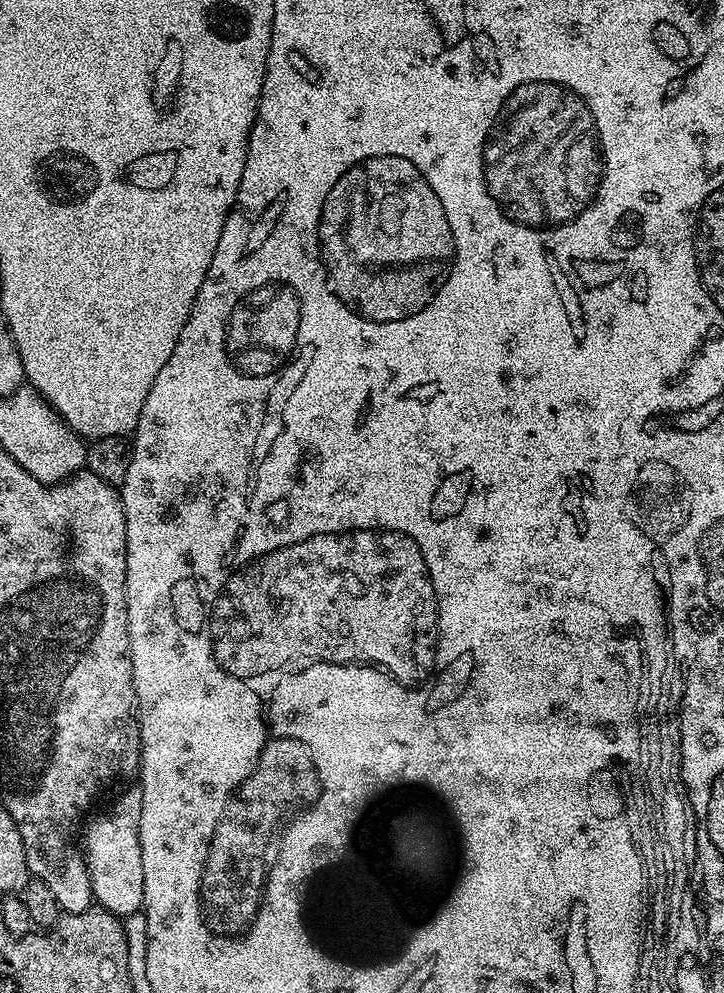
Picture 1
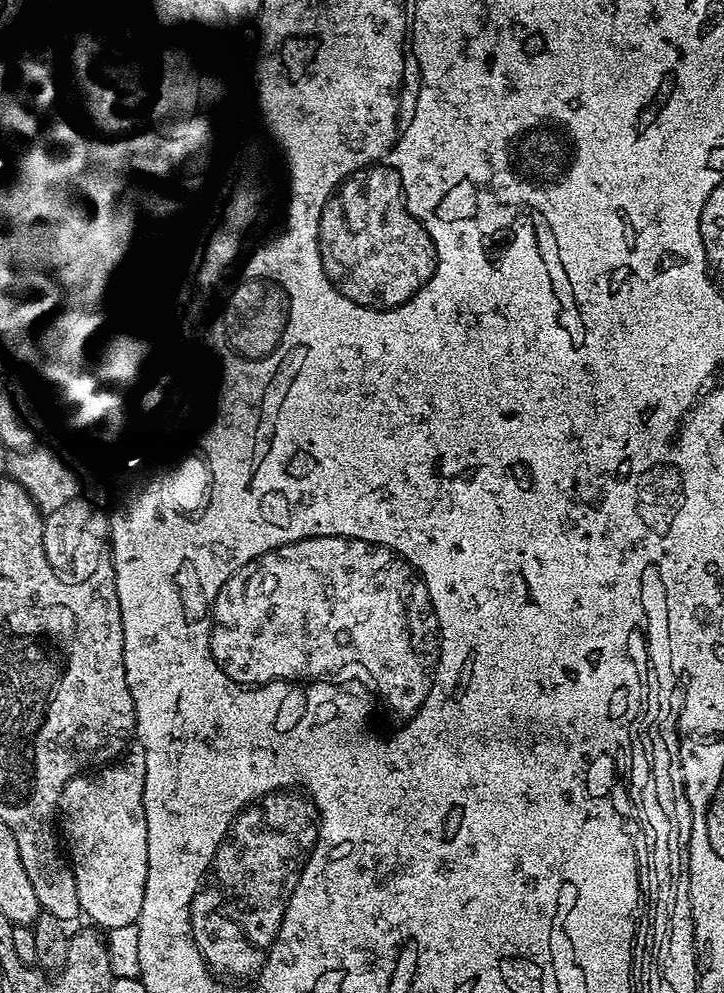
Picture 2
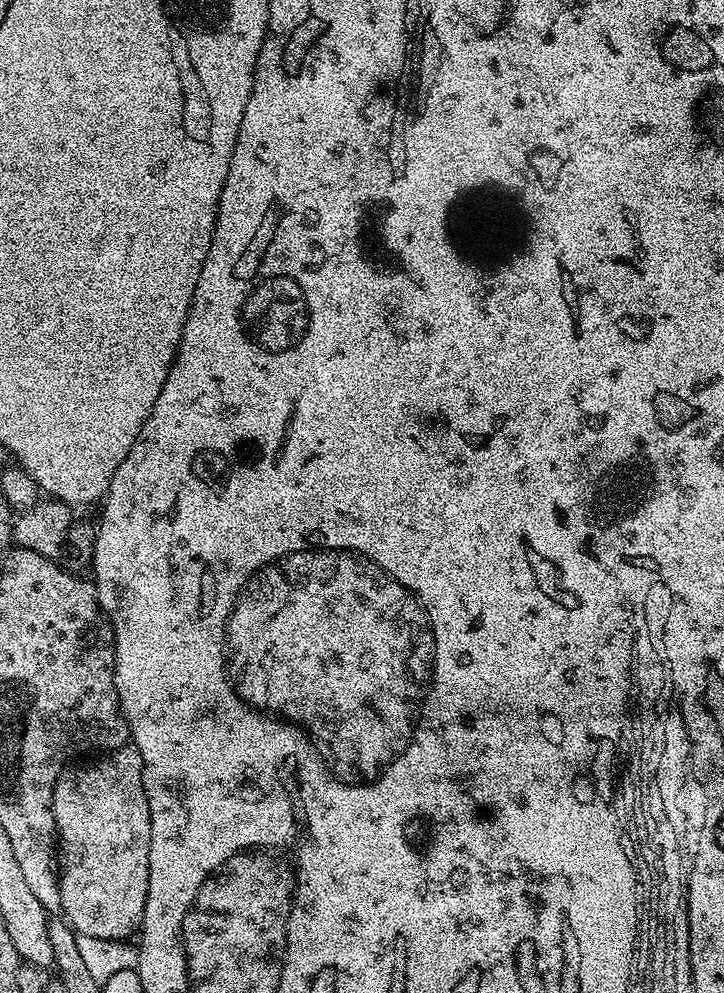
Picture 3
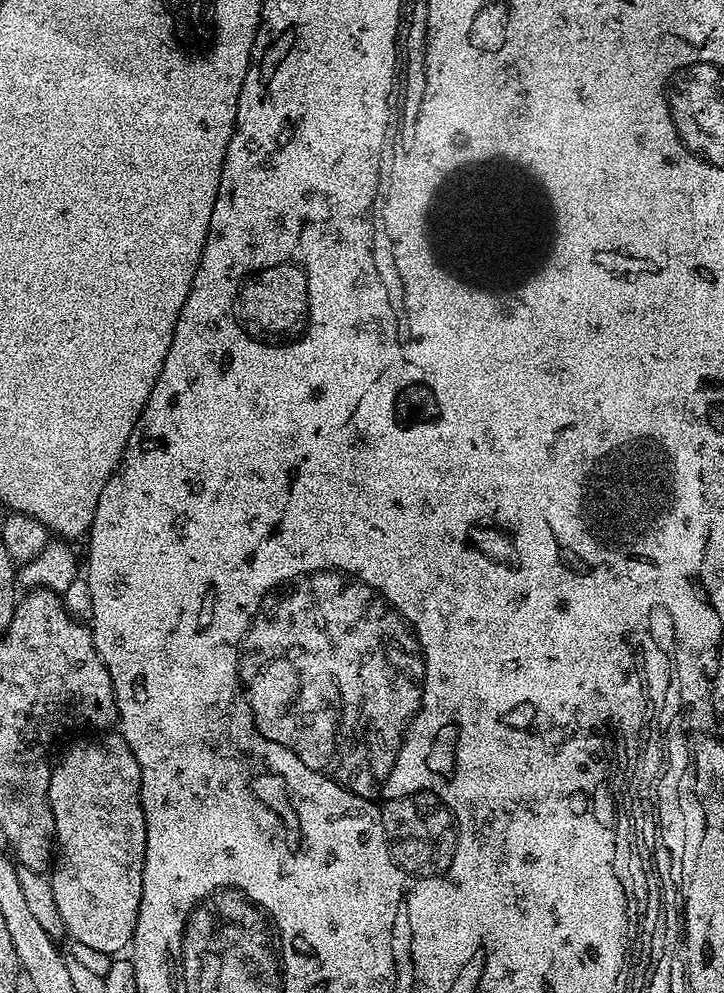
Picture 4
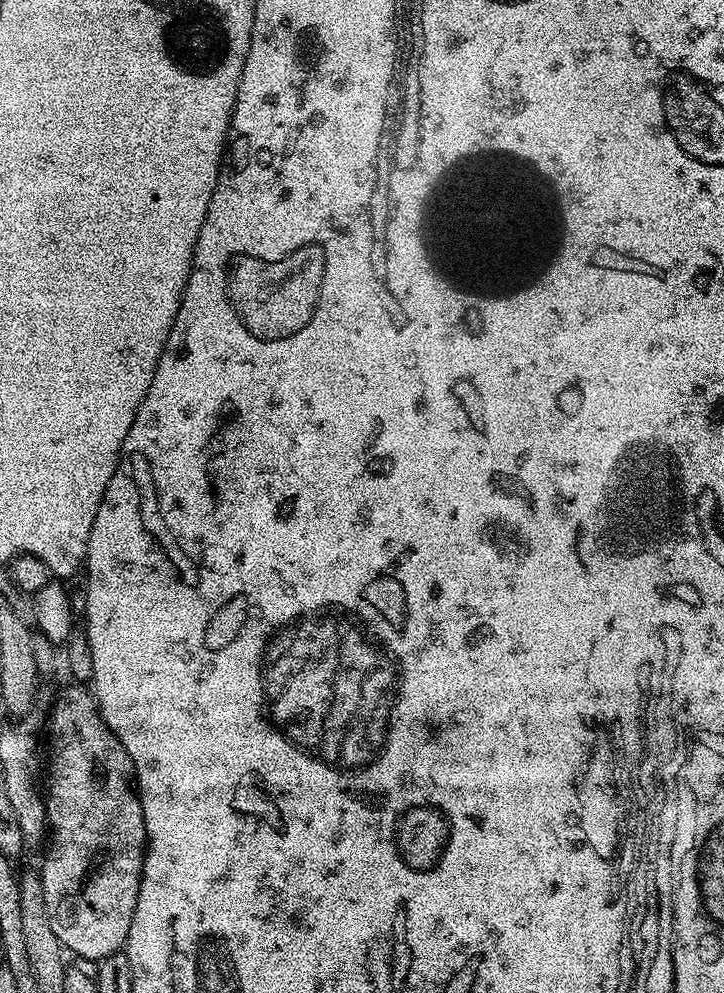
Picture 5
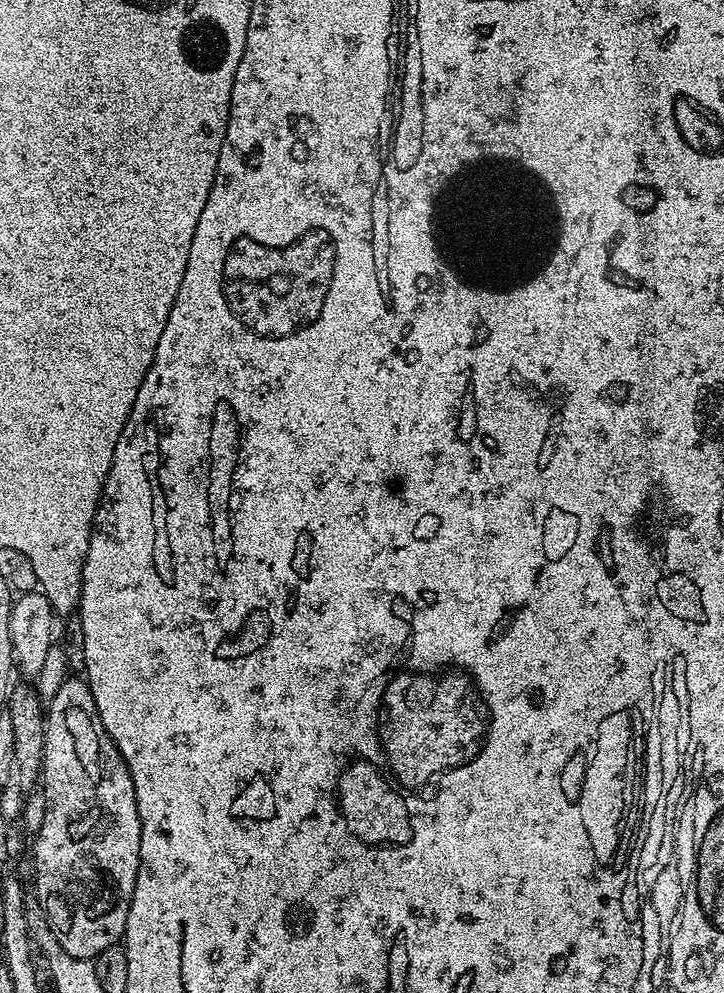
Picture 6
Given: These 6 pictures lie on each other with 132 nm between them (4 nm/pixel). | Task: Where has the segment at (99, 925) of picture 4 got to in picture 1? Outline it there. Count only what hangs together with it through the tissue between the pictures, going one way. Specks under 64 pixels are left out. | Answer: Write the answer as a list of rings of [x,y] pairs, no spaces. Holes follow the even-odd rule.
[[[132,789],[113,806],[112,812],[96,816],[82,832],[82,851],[88,862],[95,903],[115,916],[131,916],[144,902],[142,846],[140,845],[140,790]]]

